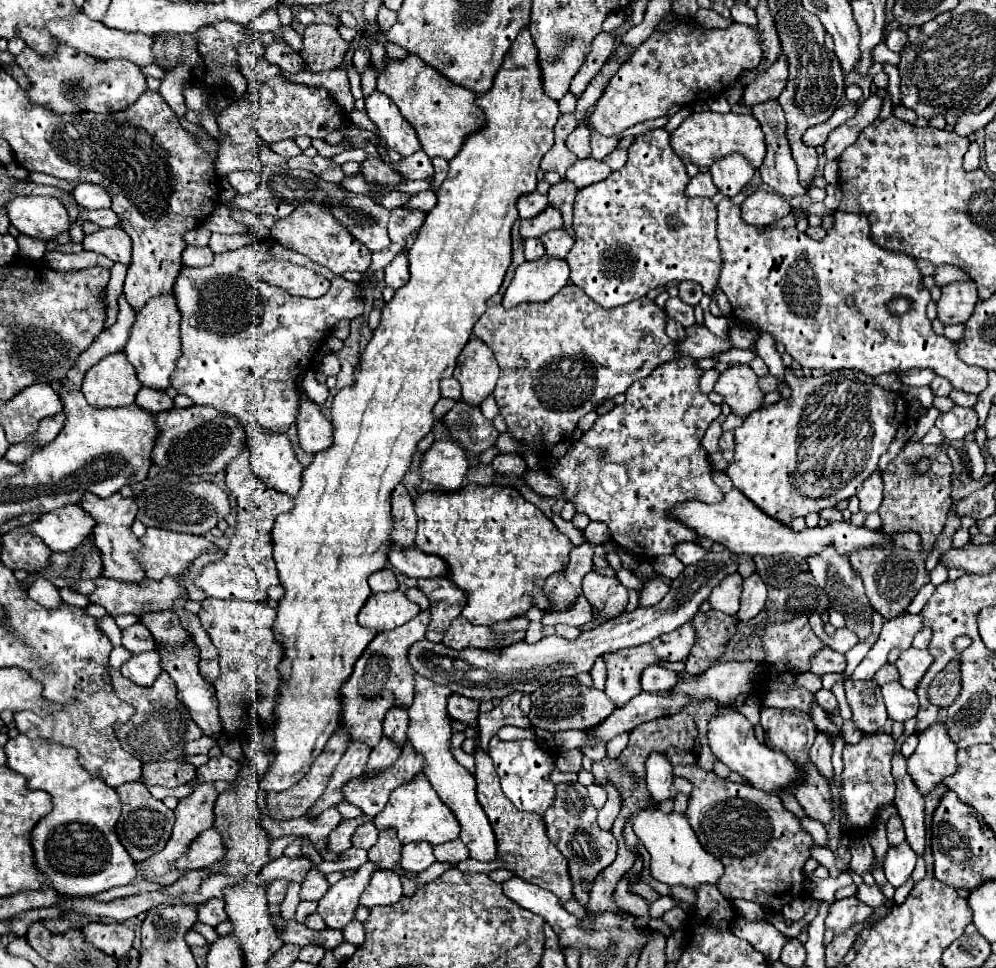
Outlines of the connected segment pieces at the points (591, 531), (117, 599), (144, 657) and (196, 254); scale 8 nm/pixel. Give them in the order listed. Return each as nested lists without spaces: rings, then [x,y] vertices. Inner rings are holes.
[[[590,521],[583,533],[589,542],[598,545],[600,544],[600,537],[608,536],[609,530],[605,523]]]
[[[166,576],[164,580],[156,582],[156,580],[142,580],[140,584],[130,584],[130,582],[120,582],[120,580],[112,580],[112,578],[96,578],[96,590],[92,594],[88,594],[92,604],[100,604],[106,608],[106,612],[116,618],[120,614],[148,614],[148,612],[162,612],[162,610],[170,610],[174,600],[182,594],[180,584],[176,582],[176,578]]]
[[[156,650],[132,654],[130,660],[126,660],[120,666],[120,672],[122,672],[122,676],[130,678],[138,686],[152,686],[154,680],[158,678],[158,674],[162,672],[160,654]]]
[[[186,246],[182,252],[182,262],[186,266],[206,266],[206,264],[212,264],[212,260],[214,260],[214,254],[208,246],[204,246],[204,248]]]

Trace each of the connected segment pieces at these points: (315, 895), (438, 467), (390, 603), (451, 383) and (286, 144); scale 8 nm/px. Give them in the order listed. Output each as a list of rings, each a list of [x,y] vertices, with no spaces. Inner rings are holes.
[[[312,868],[304,882],[302,882],[302,890],[300,890],[300,900],[320,900],[326,890],[328,890],[328,882],[324,878],[324,874],[320,874],[316,868]]]
[[[434,442],[422,456],[420,476],[436,488],[458,490],[462,488],[464,474],[468,470],[468,460],[464,450],[454,442]]]
[[[400,590],[388,594],[372,594],[358,614],[358,624],[384,632],[402,626],[418,612],[420,606],[410,602]]]
[[[448,378],[448,380],[442,380],[440,382],[440,392],[444,398],[452,398],[452,400],[458,400],[460,398],[460,384],[454,380],[454,378]]]
[[[294,140],[276,142],[276,144],[272,144],[270,148],[272,148],[276,154],[280,154],[280,156],[298,156],[298,154],[302,154],[302,150],[298,148],[298,144],[296,144]]]

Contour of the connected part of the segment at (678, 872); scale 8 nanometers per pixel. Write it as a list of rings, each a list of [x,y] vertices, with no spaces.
[[[652,800],[646,808],[640,808],[628,816],[628,824],[634,828],[636,836],[644,844],[644,848],[650,854],[650,872],[656,880],[674,886],[684,884],[688,888],[696,888],[698,884],[716,884],[716,880],[722,876],[724,868],[720,860],[716,860],[710,852],[706,852],[700,842],[696,840],[696,834],[688,822],[686,814],[680,812],[662,812]]]

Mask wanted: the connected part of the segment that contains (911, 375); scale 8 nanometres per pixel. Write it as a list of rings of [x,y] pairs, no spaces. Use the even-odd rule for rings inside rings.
[[[916,368],[912,372],[902,372],[900,376],[906,386],[926,386],[934,380],[936,374],[930,368]]]

